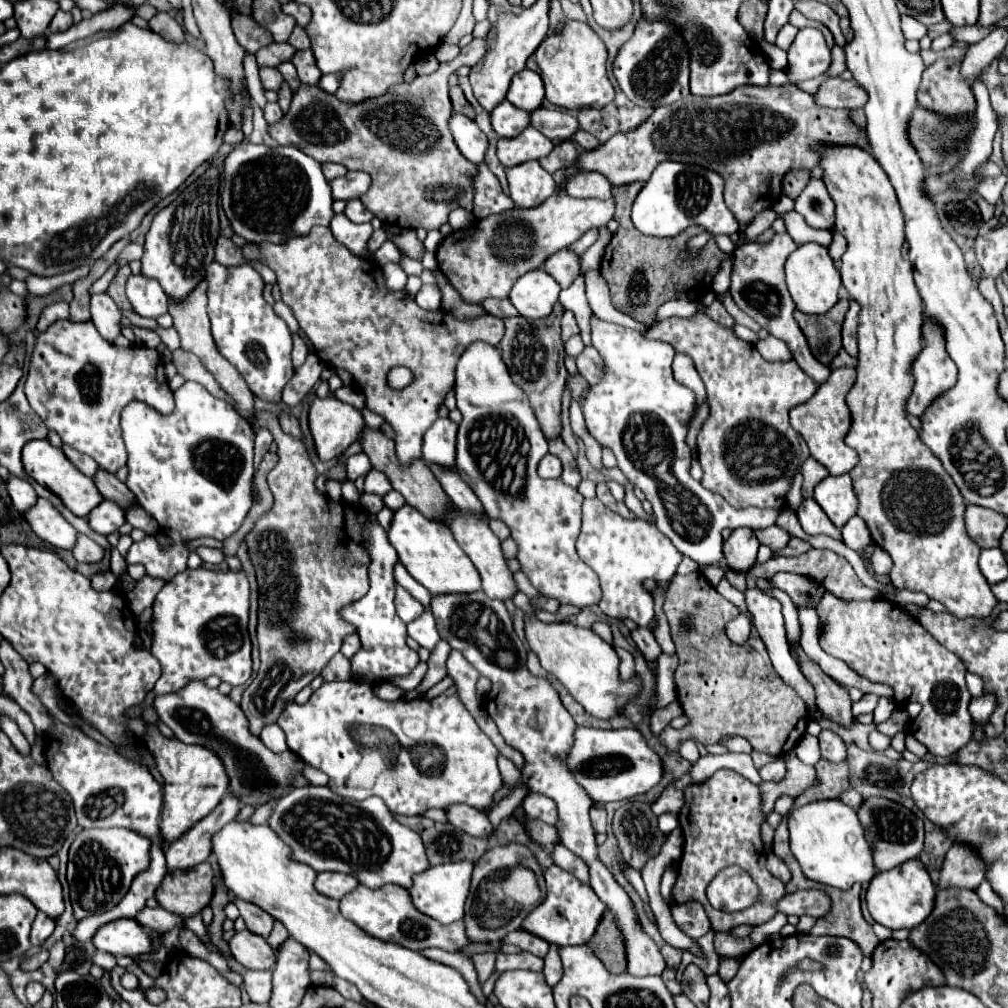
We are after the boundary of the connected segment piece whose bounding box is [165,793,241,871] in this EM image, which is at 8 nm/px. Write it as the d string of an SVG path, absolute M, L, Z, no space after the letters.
M229 793L213 813L209 813L201 823L197 823L197 827L189 829L181 839L177 839L177 843L173 843L165 851L167 869L169 871L189 869L209 859L213 835L221 831L221 827L225 827L229 821L235 819L239 807L241 807L239 799Z

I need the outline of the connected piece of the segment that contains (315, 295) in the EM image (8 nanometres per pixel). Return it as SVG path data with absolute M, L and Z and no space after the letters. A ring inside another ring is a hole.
M313 227L311 233L279 245L269 241L245 243L241 251L247 261L265 263L275 271L281 299L291 307L319 359L349 371L367 397L367 409L391 423L397 433L395 445L401 463L421 457L423 435L437 419L445 395L453 389L455 365L463 351L475 341L497 347L505 333L499 317L457 319L441 309L421 309L405 287L401 291L387 289L381 265L375 259L353 255L335 241L329 227ZM399 365L411 369L415 379L409 387L395 391L387 385L387 373Z

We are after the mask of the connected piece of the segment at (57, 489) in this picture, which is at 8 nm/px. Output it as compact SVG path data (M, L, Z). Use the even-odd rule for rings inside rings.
M35 439L33 443L27 443L23 447L23 467L37 483L41 483L49 491L53 491L65 503L65 507L69 507L69 511L73 511L75 515L87 517L91 513L91 509L95 509L103 501L103 497L97 491L97 487L93 487L93 479L83 475L65 457L65 453L61 449L57 449L57 447L53 447L49 443L49 439Z

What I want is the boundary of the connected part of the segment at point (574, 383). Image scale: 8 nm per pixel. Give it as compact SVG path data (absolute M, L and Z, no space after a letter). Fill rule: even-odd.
M577 375L577 377L569 377L571 397L579 401L579 399L581 399L581 393L583 393L583 389L585 389L585 385L587 385L587 381L585 381L585 379L581 379L581 375Z

